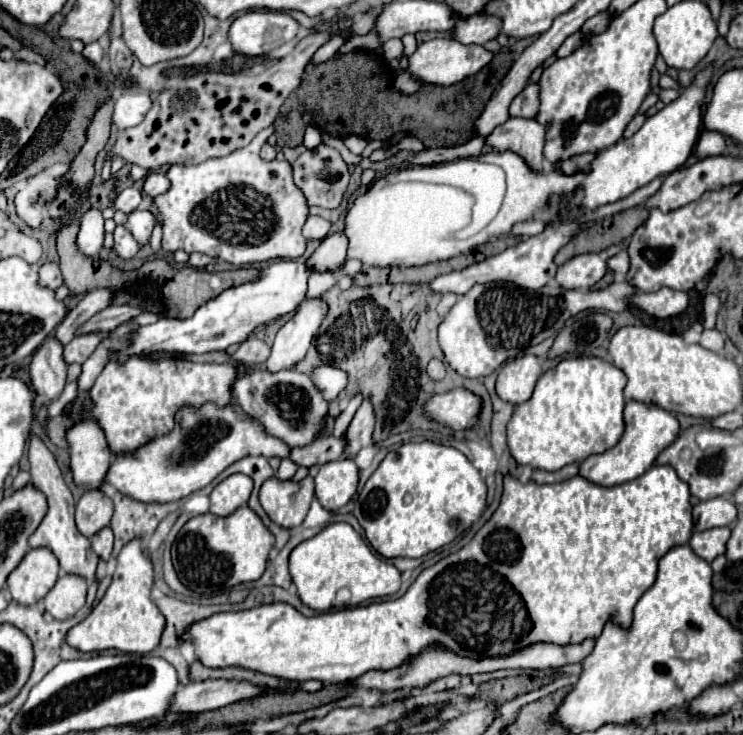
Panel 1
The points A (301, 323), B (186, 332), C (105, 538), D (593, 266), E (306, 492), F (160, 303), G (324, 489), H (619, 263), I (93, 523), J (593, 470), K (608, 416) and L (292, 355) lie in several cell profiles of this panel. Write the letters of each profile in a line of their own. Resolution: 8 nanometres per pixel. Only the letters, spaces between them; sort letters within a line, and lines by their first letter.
A L
B
C
D
E
F
G
H
I
J
K

